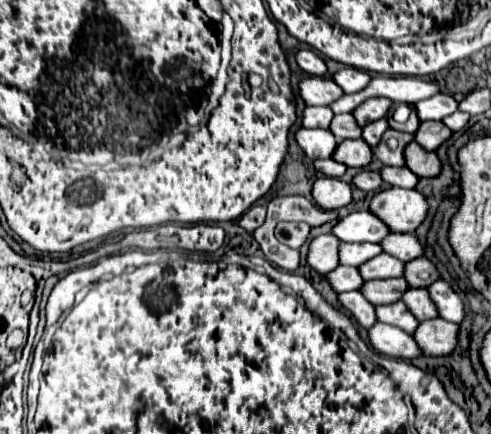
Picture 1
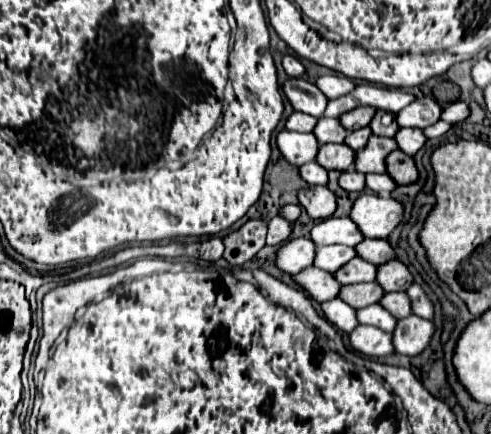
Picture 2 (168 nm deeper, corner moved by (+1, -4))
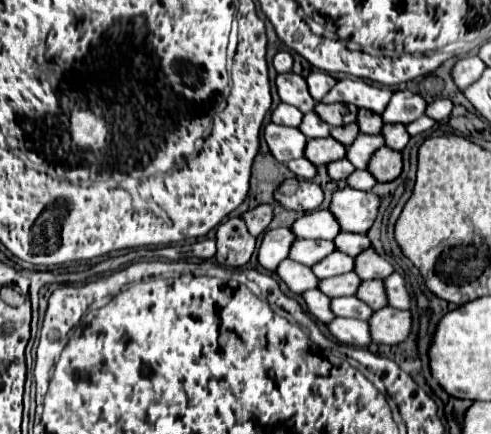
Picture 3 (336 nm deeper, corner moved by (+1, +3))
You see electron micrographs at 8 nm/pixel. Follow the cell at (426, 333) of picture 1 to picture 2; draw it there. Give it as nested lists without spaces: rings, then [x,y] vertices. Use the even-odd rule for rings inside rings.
[[[411,314],[407,318],[397,320],[397,326],[391,336],[393,336],[393,348],[397,354],[417,356],[427,348],[433,336],[433,324],[425,318]]]

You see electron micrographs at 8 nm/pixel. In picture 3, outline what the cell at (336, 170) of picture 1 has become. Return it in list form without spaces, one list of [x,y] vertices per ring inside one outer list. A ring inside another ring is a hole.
[[[305,157],[289,161],[287,167],[289,167],[299,179],[313,179],[313,177],[317,175],[317,167],[315,167],[311,161],[307,161]]]

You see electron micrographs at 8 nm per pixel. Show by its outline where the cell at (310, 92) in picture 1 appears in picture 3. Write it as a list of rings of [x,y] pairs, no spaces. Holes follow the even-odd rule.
[[[283,73],[283,75],[277,75],[275,79],[275,85],[277,85],[277,93],[281,97],[283,103],[289,103],[289,105],[295,105],[301,113],[309,113],[309,111],[315,111],[315,101],[307,89],[307,83],[301,75],[297,73]]]

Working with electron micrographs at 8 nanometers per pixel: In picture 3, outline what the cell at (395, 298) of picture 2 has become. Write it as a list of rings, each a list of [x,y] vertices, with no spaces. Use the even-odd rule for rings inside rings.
[[[379,279],[363,281],[359,291],[357,291],[357,297],[361,301],[365,301],[369,307],[373,307],[375,311],[387,307],[387,291],[383,289],[383,283]]]

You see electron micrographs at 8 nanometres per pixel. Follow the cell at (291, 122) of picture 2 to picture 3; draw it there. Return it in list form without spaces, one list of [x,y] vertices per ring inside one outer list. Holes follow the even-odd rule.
[[[279,103],[277,109],[273,109],[271,121],[277,125],[289,125],[289,127],[299,127],[303,119],[303,113],[299,113],[299,109],[287,105],[287,103]]]

